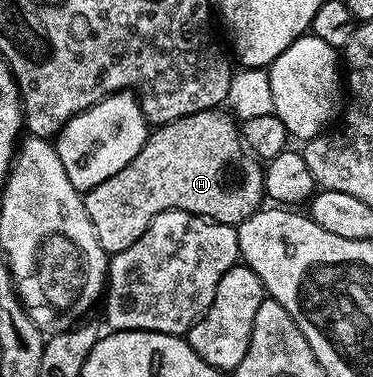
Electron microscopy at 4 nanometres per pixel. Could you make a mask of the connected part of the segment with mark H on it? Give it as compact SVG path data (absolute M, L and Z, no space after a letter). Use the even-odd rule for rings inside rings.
M218 109L201 111L155 126L147 134L146 144L132 162L124 165L120 173L108 177L108 181L100 181L100 185L85 192L88 217L96 229L100 245L107 253L115 255L128 249L128 245L139 239L144 229L148 229L151 221L165 211L187 211L193 215L203 215L205 219L215 219L218 223L237 225L263 206L266 190L263 168L257 158L248 154L239 124L229 114L222 113Z

